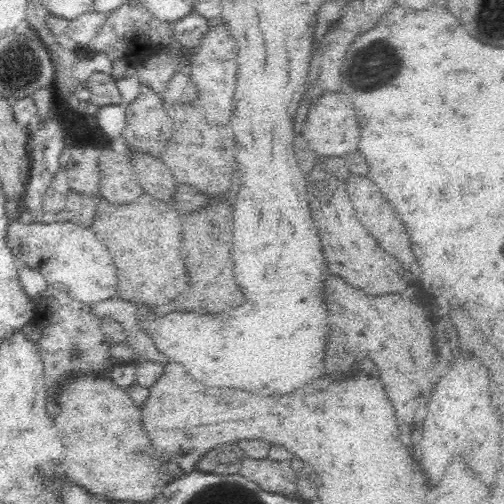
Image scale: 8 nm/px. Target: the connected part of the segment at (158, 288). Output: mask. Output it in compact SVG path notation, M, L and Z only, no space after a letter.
M144 193L129 205L101 201L95 220L89 227L100 234L118 266L118 296L132 302L166 304L186 290L190 284L188 268L182 262L182 222L166 202Z

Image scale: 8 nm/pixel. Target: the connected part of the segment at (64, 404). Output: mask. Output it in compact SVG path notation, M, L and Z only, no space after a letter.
M76 373L67 376L59 386L56 406L58 413L53 417L65 446L65 458L70 468L66 472L74 474L70 476L74 483L86 488L93 496L116 502L152 502L172 480L167 464L164 464L165 461L159 454L152 452L150 442L142 430L140 408L134 406L128 391L114 384L106 374Z

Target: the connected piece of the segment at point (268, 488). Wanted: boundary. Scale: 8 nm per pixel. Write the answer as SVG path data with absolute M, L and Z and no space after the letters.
M244 457L239 472L242 477L260 486L263 491L287 498L298 498L297 472L289 459L273 461Z

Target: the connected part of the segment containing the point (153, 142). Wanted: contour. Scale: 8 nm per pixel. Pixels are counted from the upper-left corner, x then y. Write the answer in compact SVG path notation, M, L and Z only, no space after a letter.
M141 85L141 93L127 104L127 123L120 134L130 150L161 156L162 142L170 130L167 106L161 93L156 93L150 85Z

